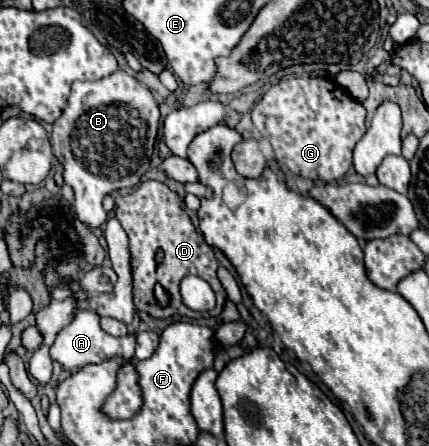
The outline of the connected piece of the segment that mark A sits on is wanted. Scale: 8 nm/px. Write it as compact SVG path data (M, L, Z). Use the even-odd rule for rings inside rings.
M79 310L75 314L75 320L71 324L67 324L55 338L55 344L51 346L51 358L61 362L65 368L71 368L71 370L77 370L85 364L97 364L97 362L103 362L105 358L111 358L111 356L125 356L125 358L131 358L133 352L135 352L135 344L137 344L137 332L133 334L127 334L123 338L113 338L109 336L107 332L101 330L99 326L99 316L93 314L93 312L83 312Z

